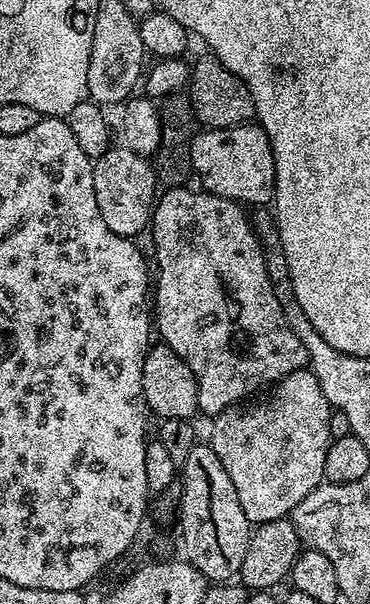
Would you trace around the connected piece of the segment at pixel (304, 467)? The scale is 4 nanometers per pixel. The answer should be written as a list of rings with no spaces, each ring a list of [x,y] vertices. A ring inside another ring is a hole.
[[[306,368],[296,370],[277,381],[267,392],[270,392],[267,396],[259,395],[241,406],[226,408],[213,417],[211,424],[214,425],[208,437],[210,448],[216,450],[216,458],[220,458],[224,470],[228,470],[228,478],[232,478],[232,486],[236,486],[236,498],[240,498],[240,510],[244,510],[244,518],[248,518],[254,526],[287,519],[294,507],[304,502],[304,498],[308,498],[308,494],[312,494],[312,490],[323,483],[324,458],[331,441],[332,409],[313,372]]]

